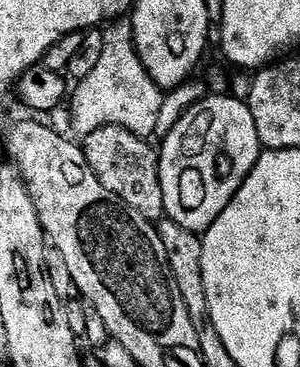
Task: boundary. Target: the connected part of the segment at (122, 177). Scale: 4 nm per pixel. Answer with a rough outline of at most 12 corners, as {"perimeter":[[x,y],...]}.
{"perimeter":[[109,125],[84,139],[88,167],[144,219],[166,217],[159,150]]}

